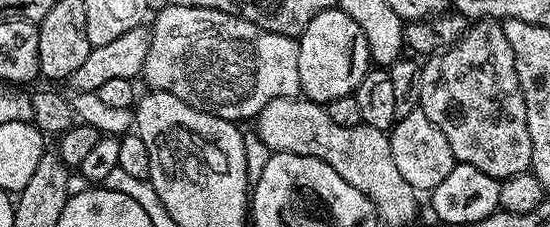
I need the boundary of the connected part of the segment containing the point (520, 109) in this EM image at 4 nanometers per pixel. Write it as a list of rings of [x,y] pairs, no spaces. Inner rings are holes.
[[[474,20],[451,48],[428,58],[421,65],[419,99],[419,107],[427,119],[447,135],[454,162],[479,167],[483,175],[498,179],[530,172],[531,135],[527,132],[527,103],[523,103],[519,75],[515,75],[515,55],[507,44],[507,35],[503,35],[500,20]]]

